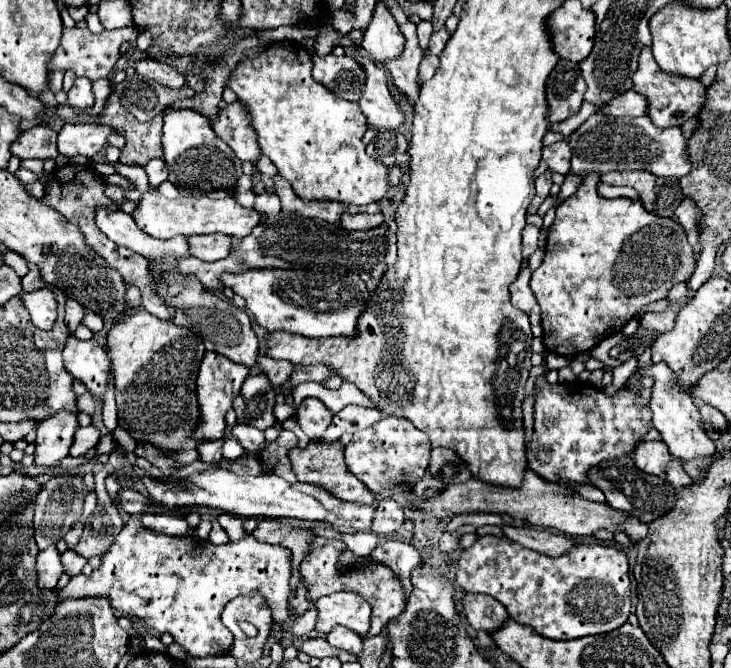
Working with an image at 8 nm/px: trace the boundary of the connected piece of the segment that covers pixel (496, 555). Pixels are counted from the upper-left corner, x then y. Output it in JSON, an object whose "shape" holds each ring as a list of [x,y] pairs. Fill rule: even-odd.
{"shape":[[[484,536],[460,554],[456,564],[456,584],[466,592],[490,594],[506,606],[516,622],[532,626],[538,634],[550,640],[572,640],[612,632],[628,622],[632,608],[628,554],[622,548],[608,544],[574,544],[566,554],[550,558],[530,548],[522,548],[506,536]]]}

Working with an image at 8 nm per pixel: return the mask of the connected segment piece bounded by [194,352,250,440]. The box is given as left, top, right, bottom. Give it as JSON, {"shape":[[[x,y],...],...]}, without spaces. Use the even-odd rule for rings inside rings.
{"shape":[[[206,352],[202,364],[200,364],[200,372],[198,372],[198,402],[200,402],[200,408],[202,408],[202,420],[198,424],[198,430],[196,430],[196,438],[198,440],[218,440],[224,436],[224,428],[226,428],[226,412],[232,408],[232,402],[234,398],[238,396],[240,388],[242,388],[242,382],[248,378],[250,370],[242,364],[236,364],[236,362],[230,362],[230,358],[222,358],[220,354],[214,354],[214,352]]]}

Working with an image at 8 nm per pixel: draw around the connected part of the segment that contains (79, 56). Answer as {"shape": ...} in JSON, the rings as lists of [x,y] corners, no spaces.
{"shape":[[[78,26],[64,28],[60,46],[56,48],[56,52],[48,62],[48,70],[60,70],[60,72],[72,70],[76,76],[84,76],[92,82],[100,78],[108,78],[120,58],[120,46],[125,42],[134,44],[139,34],[140,30],[136,30],[136,26],[104,30],[102,34],[94,34],[88,28],[78,28]]]}

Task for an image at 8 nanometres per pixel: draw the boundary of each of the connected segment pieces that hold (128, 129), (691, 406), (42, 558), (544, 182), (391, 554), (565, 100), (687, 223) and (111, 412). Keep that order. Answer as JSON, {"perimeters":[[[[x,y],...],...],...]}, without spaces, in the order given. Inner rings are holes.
{"perimeters":[[[[108,96],[100,120],[104,124],[110,124],[112,128],[118,128],[126,138],[126,146],[120,154],[122,164],[144,166],[148,160],[162,156],[162,114],[158,114],[150,122],[138,122],[120,106],[118,96]]],[[[652,364],[646,368],[640,368],[638,374],[634,374],[630,378],[630,392],[640,394],[642,390],[642,378],[652,378],[654,380],[652,386],[652,396],[649,407],[652,410],[652,424],[654,428],[662,434],[662,440],[666,442],[666,446],[670,448],[672,456],[678,458],[680,462],[688,462],[696,456],[712,456],[714,454],[714,442],[706,436],[706,432],[700,428],[700,412],[698,406],[694,404],[692,396],[686,390],[680,390],[678,386],[678,376],[666,366],[666,364]]],[[[50,546],[46,550],[38,552],[38,562],[36,562],[36,570],[38,570],[38,580],[42,588],[56,588],[58,578],[62,576],[62,562],[60,562],[60,552],[56,550],[56,546]]],[[[546,170],[544,174],[540,174],[536,178],[536,196],[532,198],[530,206],[528,206],[528,214],[534,214],[538,210],[538,206],[548,198],[548,192],[550,192],[550,186],[552,186],[552,172]]],[[[386,540],[382,544],[378,544],[372,554],[370,554],[378,564],[390,566],[390,570],[400,578],[402,588],[404,588],[404,596],[408,598],[410,590],[412,590],[412,582],[410,582],[410,574],[412,570],[416,570],[422,564],[422,556],[420,552],[406,542],[398,542],[398,540]]],[[[560,60],[546,82],[546,98],[550,106],[550,122],[566,120],[576,114],[584,102],[586,82],[576,62]]],[[[682,202],[674,216],[688,234],[688,242],[694,250],[694,258],[698,260],[698,210],[694,210],[694,202]]],[[[110,372],[110,386],[106,388],[106,394],[102,398],[102,410],[104,410],[104,424],[108,426],[108,430],[114,430],[116,424],[118,424],[118,418],[116,418],[116,402],[114,402],[114,374]]]]}

